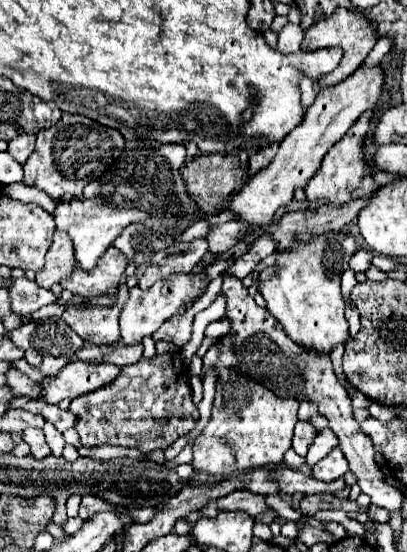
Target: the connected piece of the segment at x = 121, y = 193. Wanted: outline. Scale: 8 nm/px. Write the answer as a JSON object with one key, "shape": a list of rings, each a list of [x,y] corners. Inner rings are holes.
{"shape":[[[126,141],[122,155],[116,159],[116,163],[102,175],[104,181],[92,181],[88,183],[88,199],[86,197],[78,197],[72,199],[70,203],[58,203],[54,219],[56,219],[56,229],[70,233],[72,241],[74,241],[74,249],[76,249],[76,261],[80,263],[82,269],[90,271],[98,259],[102,257],[102,253],[112,245],[112,241],[132,223],[144,223],[148,217],[160,219],[160,217],[168,217],[168,219],[192,219],[194,215],[198,215],[198,219],[208,221],[210,225],[218,225],[222,223],[216,217],[206,217],[198,205],[190,199],[190,193],[186,191],[186,185],[182,185],[182,175],[180,175],[180,167],[186,161],[186,147],[182,145],[166,145],[166,143],[158,143],[158,141]]]}

